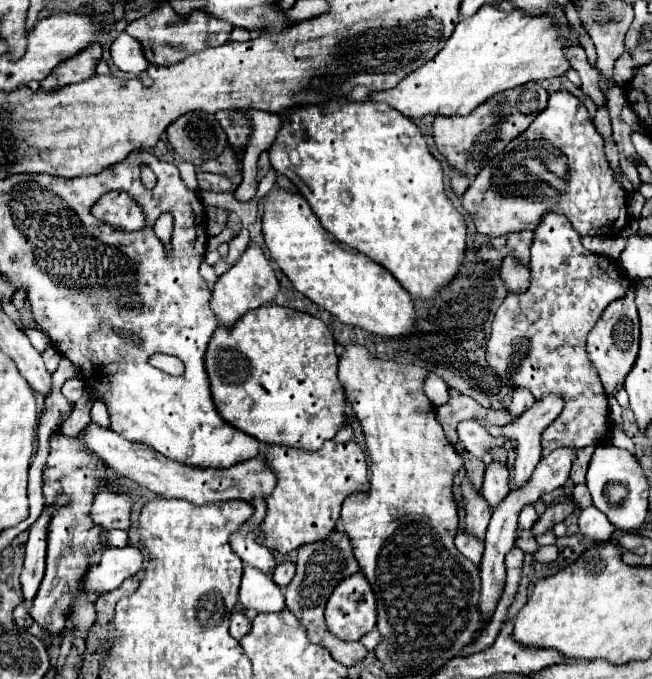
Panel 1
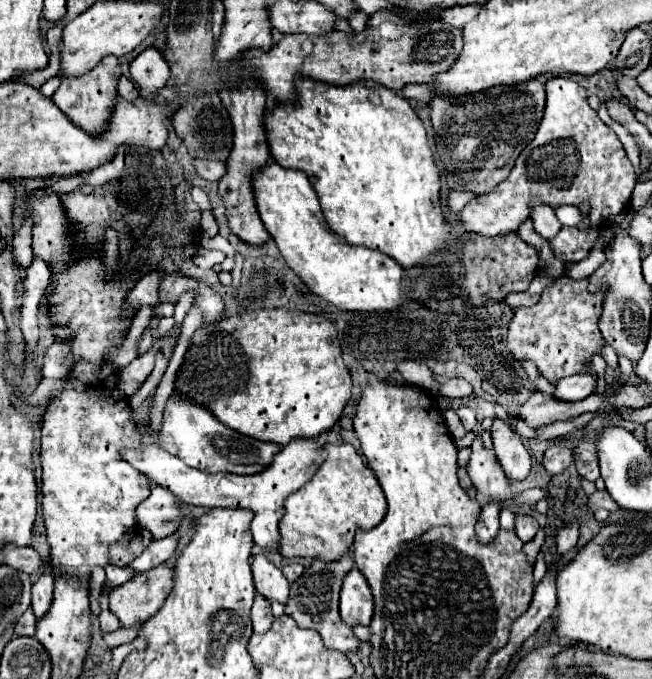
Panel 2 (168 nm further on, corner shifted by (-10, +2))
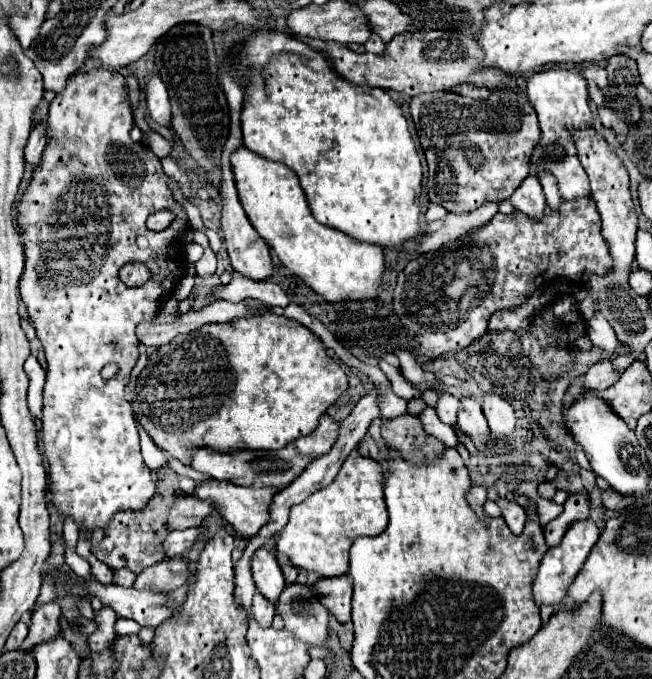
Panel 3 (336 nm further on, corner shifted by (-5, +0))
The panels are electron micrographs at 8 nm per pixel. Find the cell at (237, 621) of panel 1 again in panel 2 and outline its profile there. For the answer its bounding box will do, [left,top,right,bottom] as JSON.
[252,593,272,633]

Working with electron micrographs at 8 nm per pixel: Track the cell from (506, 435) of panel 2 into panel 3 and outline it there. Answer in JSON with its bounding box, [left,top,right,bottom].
[483,395,515,439]

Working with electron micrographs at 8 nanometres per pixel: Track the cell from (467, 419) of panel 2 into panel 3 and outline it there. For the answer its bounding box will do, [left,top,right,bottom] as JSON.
[435,393,461,427]

